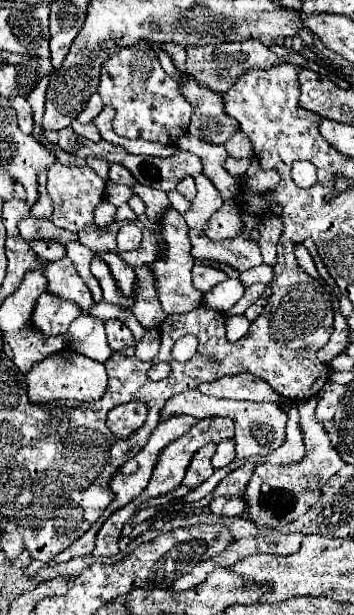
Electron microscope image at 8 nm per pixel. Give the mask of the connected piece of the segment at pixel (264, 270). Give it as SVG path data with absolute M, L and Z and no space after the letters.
M268 264L254 266L254 268L246 270L246 272L242 272L240 278L242 278L242 284L244 284L244 286L256 284L256 282L266 284L266 290L264 290L262 296L270 296L270 288L268 288L268 284L270 284L270 280L272 280L272 266L268 266Z

